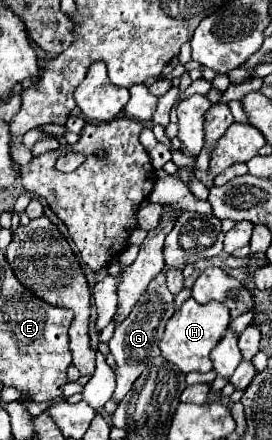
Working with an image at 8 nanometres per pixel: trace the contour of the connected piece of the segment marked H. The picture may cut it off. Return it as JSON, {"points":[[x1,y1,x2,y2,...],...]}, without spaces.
{"points":[[189,298,187,302,183,302,181,310,177,310,169,318,165,326,165,334,159,342,161,356,167,362,173,362,175,366,179,366,179,370,185,374,187,372,209,372,213,368,209,354,221,340,221,334,225,334,227,326,229,326,229,310,225,310,221,302,199,304,193,298]]}

